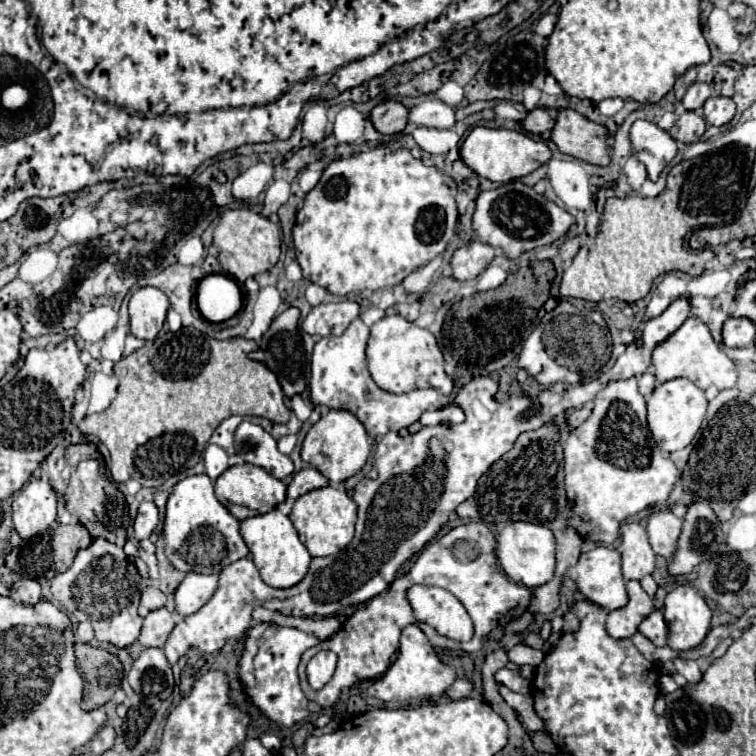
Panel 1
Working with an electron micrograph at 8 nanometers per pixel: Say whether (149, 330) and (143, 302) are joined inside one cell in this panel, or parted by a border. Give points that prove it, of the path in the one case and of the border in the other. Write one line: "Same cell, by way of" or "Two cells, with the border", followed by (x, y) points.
Same cell, by way of (147, 316)

